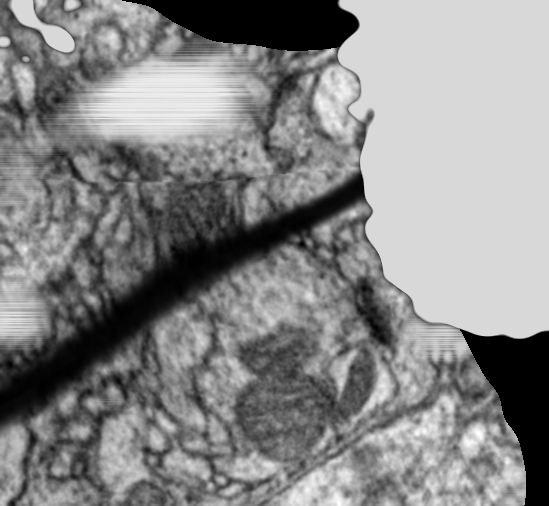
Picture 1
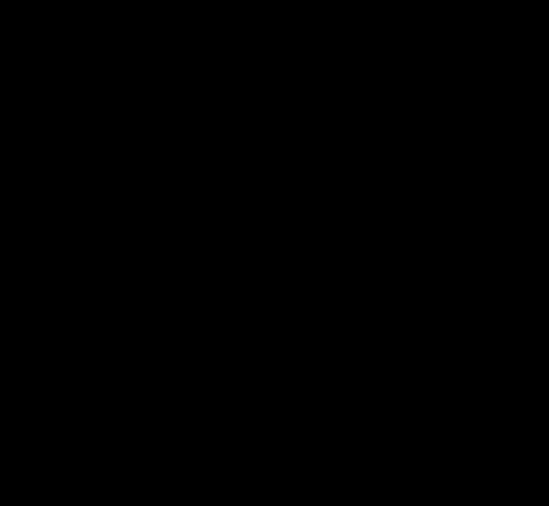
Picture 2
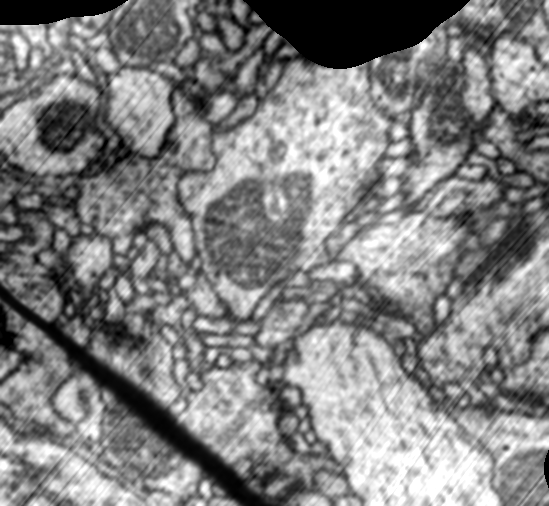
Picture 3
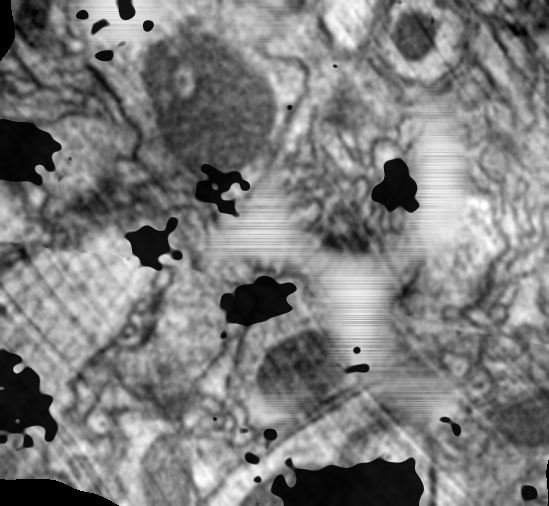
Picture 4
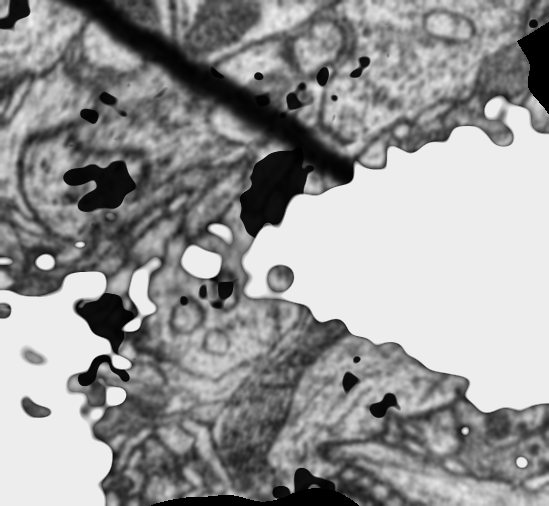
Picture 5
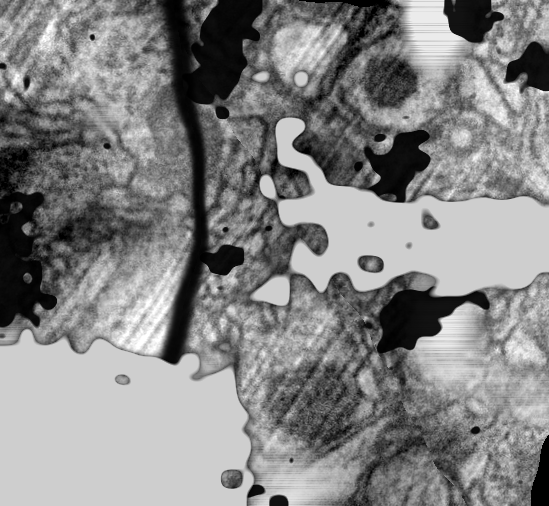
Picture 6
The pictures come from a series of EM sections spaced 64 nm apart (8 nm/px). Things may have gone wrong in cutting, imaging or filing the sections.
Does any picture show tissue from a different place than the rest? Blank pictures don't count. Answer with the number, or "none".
5

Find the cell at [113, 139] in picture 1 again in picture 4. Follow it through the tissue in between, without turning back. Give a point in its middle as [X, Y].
[75, 61]

